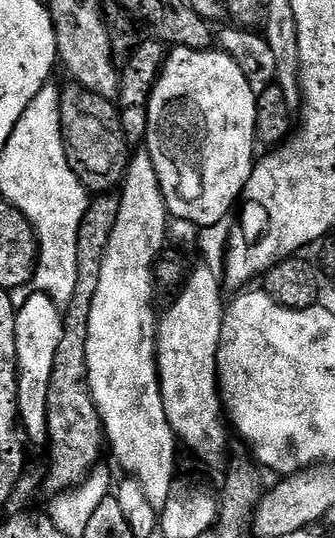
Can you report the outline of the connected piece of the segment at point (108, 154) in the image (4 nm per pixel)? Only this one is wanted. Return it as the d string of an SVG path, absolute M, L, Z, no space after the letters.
M63 84L60 89L60 119L66 158L74 172L81 175L84 188L94 195L117 190L128 164L128 142L118 117L117 104L111 98L88 91L88 87L83 85Z

